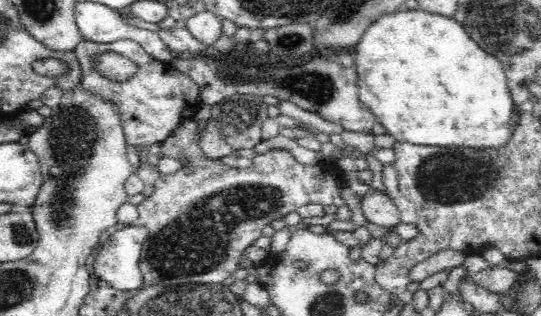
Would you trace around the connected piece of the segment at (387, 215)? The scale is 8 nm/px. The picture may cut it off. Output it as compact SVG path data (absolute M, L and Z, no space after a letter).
M371 188L361 201L361 208L370 223L390 228L400 222L400 211L385 191Z

